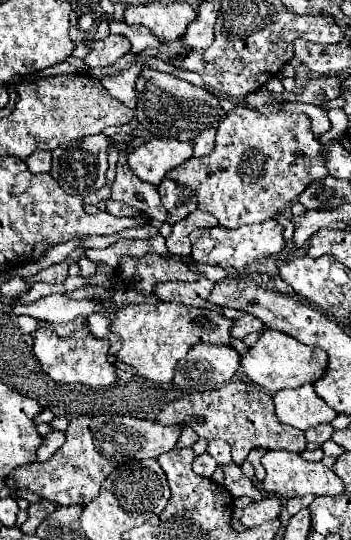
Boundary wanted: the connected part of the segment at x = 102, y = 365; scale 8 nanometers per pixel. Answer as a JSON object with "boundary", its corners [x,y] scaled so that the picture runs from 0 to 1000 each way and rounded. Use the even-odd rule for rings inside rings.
{"boundary":[[[111,606],[100,613],[94,654],[105,657],[128,691],[162,709],[231,709],[231,713],[254,713],[254,717],[305,717],[322,706],[333,706],[328,680],[305,669],[311,631],[265,624],[248,606],[231,606],[191,628],[157,624],[157,620],[134,617],[134,609]]]}

